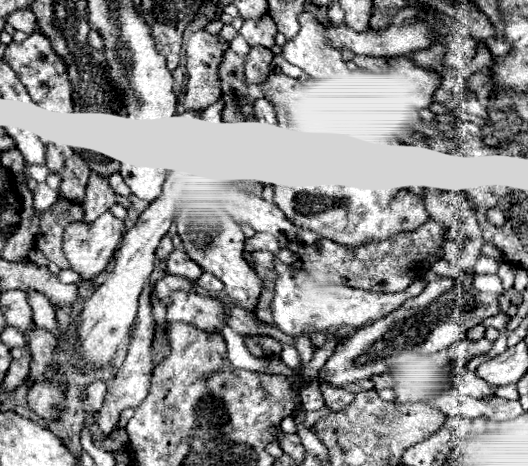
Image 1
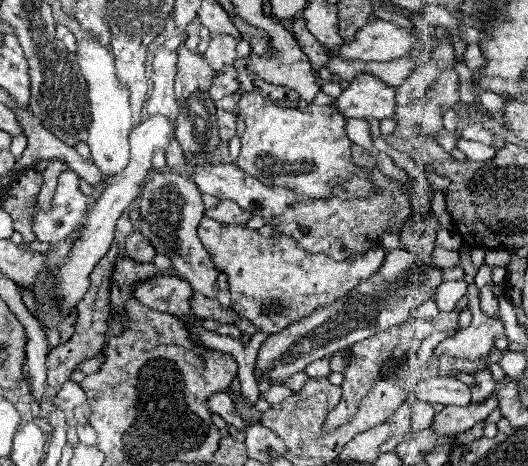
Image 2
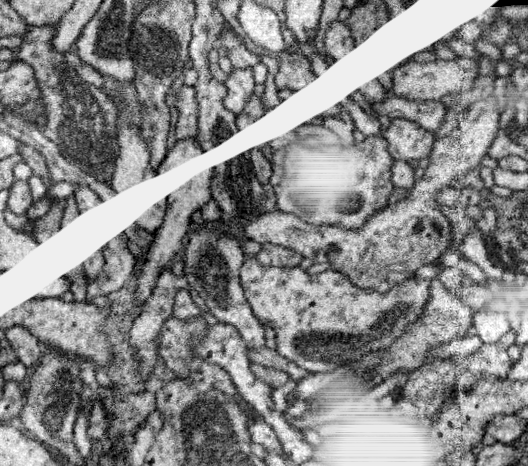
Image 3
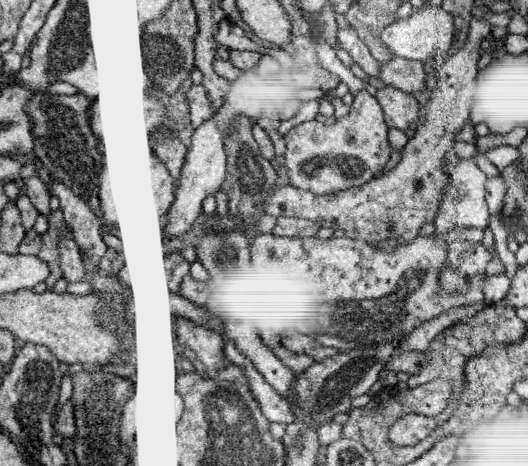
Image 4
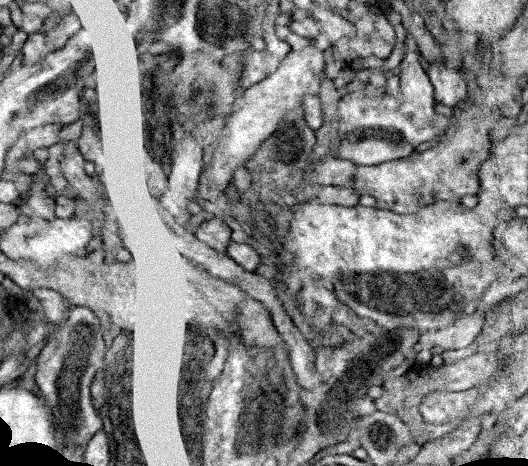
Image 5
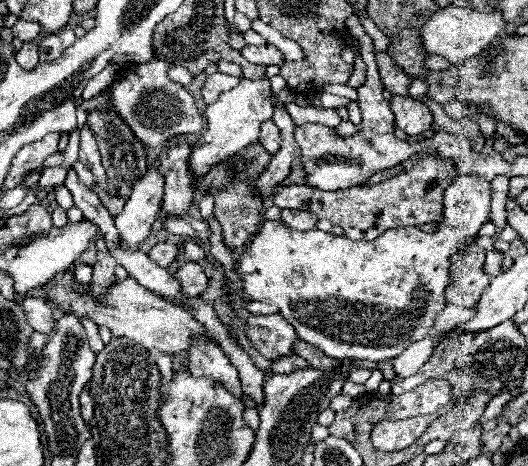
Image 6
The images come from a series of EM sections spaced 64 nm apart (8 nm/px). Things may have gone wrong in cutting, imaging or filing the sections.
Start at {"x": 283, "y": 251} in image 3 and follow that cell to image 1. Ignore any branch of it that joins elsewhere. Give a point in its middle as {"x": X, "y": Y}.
{"x": 265, "y": 242}

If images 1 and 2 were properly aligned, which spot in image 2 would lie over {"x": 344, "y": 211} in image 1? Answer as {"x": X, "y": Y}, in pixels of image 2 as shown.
{"x": 306, "y": 177}

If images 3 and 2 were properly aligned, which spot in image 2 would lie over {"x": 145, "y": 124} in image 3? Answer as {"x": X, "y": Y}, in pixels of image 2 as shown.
{"x": 124, "y": 93}

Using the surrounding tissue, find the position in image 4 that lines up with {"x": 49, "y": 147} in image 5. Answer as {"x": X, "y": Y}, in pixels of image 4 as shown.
{"x": 17, "y": 182}

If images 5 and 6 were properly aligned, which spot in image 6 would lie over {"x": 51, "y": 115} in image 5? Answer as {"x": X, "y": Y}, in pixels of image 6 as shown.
{"x": 51, "y": 124}

